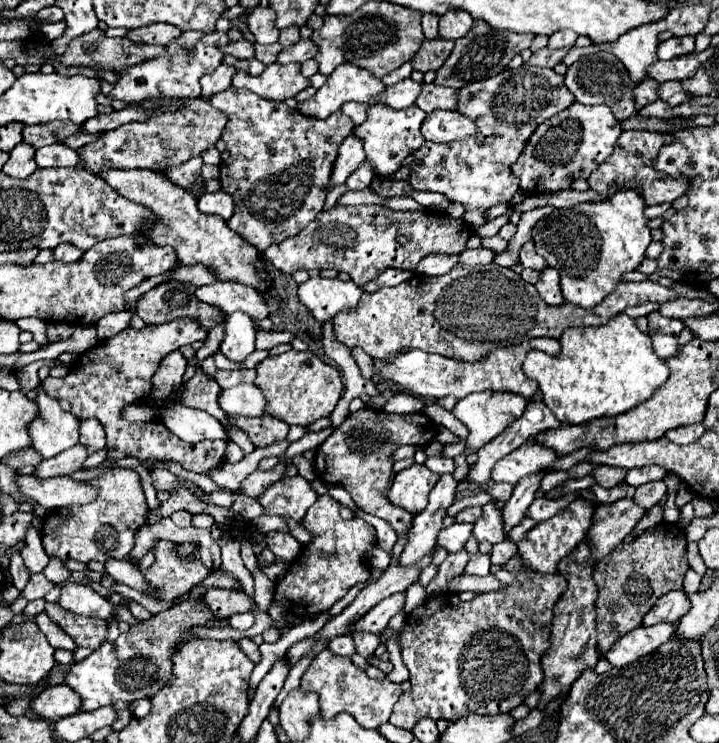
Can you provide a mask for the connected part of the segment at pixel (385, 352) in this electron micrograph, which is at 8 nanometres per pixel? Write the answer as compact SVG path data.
M495 262L485 268L465 268L457 264L443 276L415 274L409 282L401 282L399 286L381 288L373 294L365 292L357 308L333 318L333 332L337 342L347 348L361 348L373 360L381 362L391 360L403 348L419 348L445 358L477 362L501 346L521 344L533 338L559 340L567 328L603 326L629 306L667 302L671 298L681 298L681 294L659 282L645 280L619 284L597 308L577 308L569 302L549 306L537 296L537 288L511 268L503 268Z

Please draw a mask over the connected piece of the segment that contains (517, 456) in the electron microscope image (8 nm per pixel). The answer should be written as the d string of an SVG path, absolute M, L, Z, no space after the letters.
M529 440L493 466L491 480L517 484L521 478L529 474L543 474L551 470L571 470L575 464L583 462L591 452L595 452L595 448L583 448L583 450L575 450L571 454L559 456L551 448L539 444L537 440Z

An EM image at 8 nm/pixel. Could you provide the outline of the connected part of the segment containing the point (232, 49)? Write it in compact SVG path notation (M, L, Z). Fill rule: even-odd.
M237 40L237 42L229 42L227 46L221 48L223 54L231 54L235 58L241 58L241 60L251 60L255 58L255 48L253 48L253 42L249 40Z

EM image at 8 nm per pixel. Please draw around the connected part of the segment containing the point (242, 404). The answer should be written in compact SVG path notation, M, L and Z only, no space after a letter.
M239 384L235 388L221 390L219 406L231 416L263 416L265 396L255 384Z

